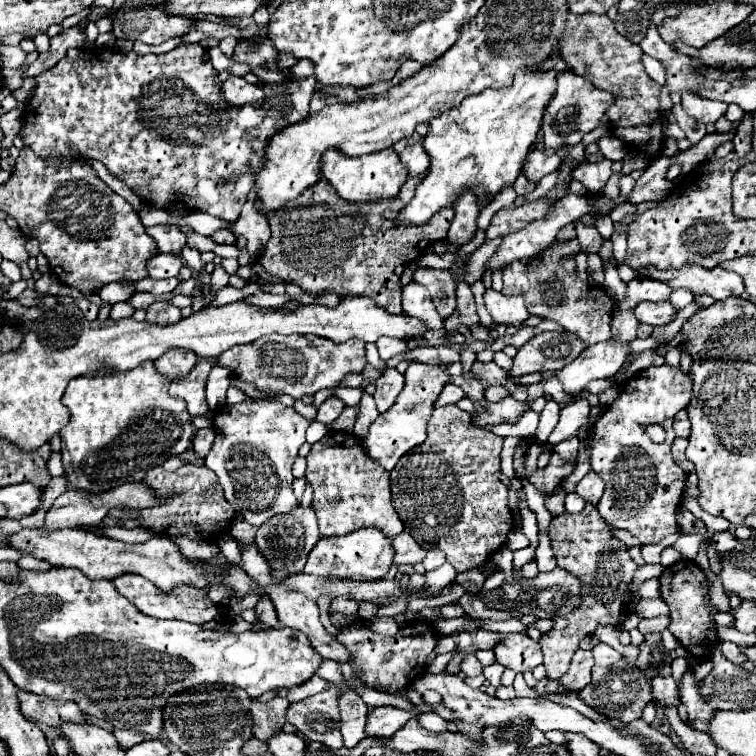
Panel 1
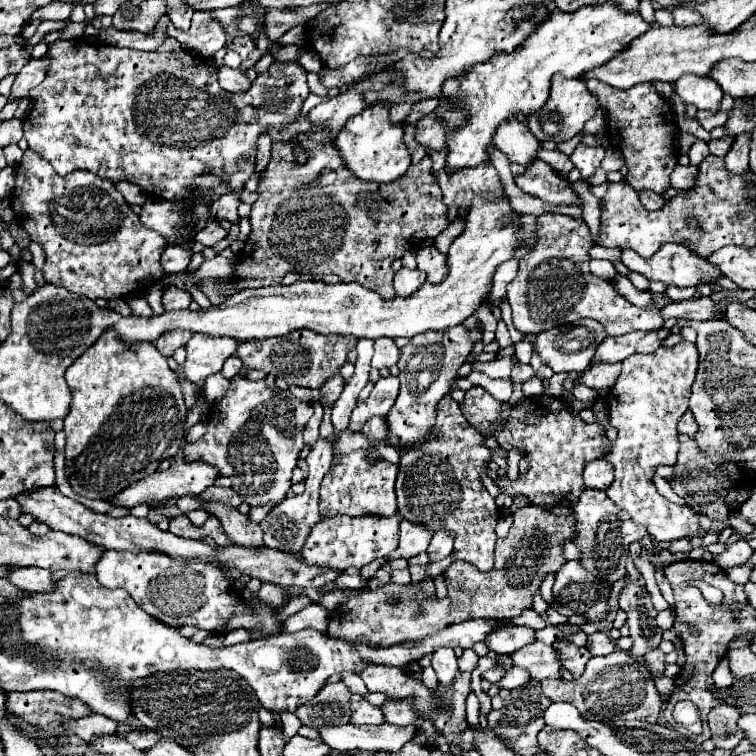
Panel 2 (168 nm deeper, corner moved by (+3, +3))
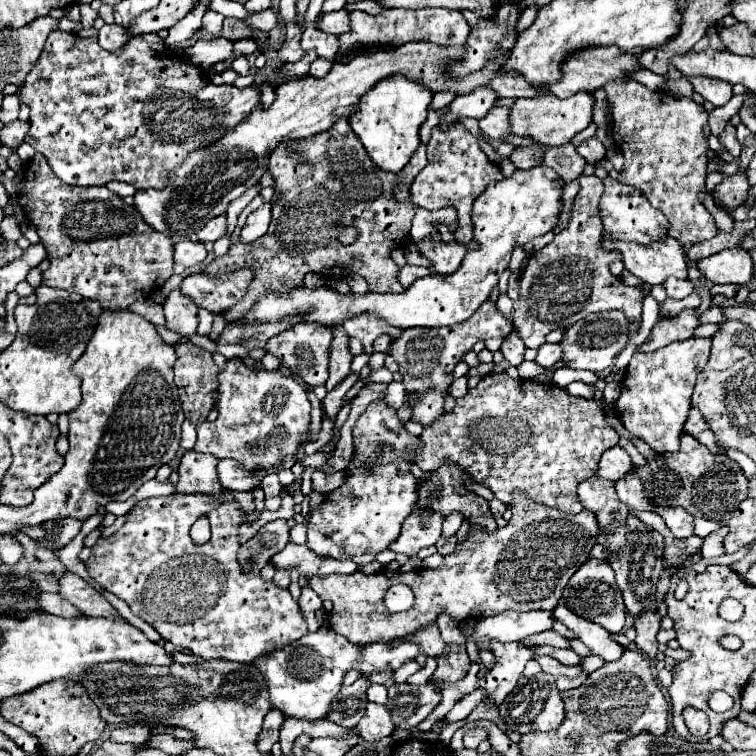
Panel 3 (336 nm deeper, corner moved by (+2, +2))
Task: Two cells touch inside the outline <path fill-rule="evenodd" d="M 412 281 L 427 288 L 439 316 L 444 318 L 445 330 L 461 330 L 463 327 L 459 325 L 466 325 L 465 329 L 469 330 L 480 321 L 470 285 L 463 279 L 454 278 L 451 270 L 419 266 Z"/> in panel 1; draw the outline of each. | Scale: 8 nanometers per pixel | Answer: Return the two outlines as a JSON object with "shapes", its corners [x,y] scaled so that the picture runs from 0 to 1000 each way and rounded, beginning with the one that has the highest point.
{"shapes":[[[[554,352],[545,372],[550,372],[550,374],[565,381],[582,419],[591,421],[601,414],[604,403],[606,369],[601,368],[597,357],[586,356],[582,358],[582,356]]],[[[615,370],[606,372],[603,384],[603,409],[601,414],[591,421],[587,421],[587,434],[594,439],[610,437],[616,430],[615,435],[620,437],[626,429],[634,426],[635,421],[630,411],[628,394],[623,388],[622,377],[615,374]]]]}

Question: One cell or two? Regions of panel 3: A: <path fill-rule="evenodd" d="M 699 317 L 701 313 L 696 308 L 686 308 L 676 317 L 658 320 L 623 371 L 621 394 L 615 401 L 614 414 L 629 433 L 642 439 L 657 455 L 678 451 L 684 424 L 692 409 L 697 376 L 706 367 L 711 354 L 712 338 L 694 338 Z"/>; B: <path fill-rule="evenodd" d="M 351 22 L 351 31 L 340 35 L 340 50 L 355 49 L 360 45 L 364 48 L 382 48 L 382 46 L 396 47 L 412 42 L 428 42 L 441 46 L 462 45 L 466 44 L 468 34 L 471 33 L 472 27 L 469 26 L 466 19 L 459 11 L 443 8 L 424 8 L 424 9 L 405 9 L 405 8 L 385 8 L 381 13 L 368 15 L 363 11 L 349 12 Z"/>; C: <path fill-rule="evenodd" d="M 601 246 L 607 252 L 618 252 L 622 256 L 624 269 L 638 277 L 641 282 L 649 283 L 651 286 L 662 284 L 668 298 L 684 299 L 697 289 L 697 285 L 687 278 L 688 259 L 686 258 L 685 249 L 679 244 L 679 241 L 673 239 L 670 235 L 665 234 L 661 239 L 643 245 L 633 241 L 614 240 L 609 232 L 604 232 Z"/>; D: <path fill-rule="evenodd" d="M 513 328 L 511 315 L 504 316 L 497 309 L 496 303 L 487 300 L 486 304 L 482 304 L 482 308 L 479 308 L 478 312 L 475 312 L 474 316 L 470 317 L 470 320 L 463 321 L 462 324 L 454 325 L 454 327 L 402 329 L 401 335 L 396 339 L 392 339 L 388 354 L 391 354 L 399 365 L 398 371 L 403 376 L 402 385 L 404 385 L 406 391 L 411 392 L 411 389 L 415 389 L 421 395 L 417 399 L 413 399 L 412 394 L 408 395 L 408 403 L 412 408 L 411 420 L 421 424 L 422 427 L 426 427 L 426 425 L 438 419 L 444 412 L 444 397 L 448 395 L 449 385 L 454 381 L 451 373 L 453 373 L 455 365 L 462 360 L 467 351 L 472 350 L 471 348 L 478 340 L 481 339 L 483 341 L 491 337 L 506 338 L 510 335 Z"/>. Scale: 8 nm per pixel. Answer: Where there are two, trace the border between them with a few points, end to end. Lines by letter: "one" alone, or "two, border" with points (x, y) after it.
A: two, border (693, 338), (670, 342), (654, 351), (646, 352), (640, 350)
B: one
C: two, border (687, 279), (677, 278), (672, 275), (661, 283)
D: one

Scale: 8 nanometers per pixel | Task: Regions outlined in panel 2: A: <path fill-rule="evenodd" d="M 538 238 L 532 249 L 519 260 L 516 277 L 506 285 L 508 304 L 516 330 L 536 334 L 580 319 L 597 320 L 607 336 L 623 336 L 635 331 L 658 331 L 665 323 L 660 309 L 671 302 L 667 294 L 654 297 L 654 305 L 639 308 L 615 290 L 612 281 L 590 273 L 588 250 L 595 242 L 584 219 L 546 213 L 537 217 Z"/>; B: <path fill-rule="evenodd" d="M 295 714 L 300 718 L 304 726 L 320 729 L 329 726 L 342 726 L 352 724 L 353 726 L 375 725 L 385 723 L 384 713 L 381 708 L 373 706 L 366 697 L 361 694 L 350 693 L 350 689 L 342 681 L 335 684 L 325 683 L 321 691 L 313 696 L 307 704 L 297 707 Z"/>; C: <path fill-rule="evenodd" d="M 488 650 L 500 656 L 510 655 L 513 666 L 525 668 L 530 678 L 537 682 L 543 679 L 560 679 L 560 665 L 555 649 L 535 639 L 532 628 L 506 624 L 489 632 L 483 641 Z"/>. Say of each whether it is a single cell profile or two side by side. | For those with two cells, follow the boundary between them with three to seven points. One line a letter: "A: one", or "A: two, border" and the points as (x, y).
A: one
B: two, border (351, 693), (349, 697), (349, 723)
C: two, border (536, 640), (522, 646), (509, 654)

